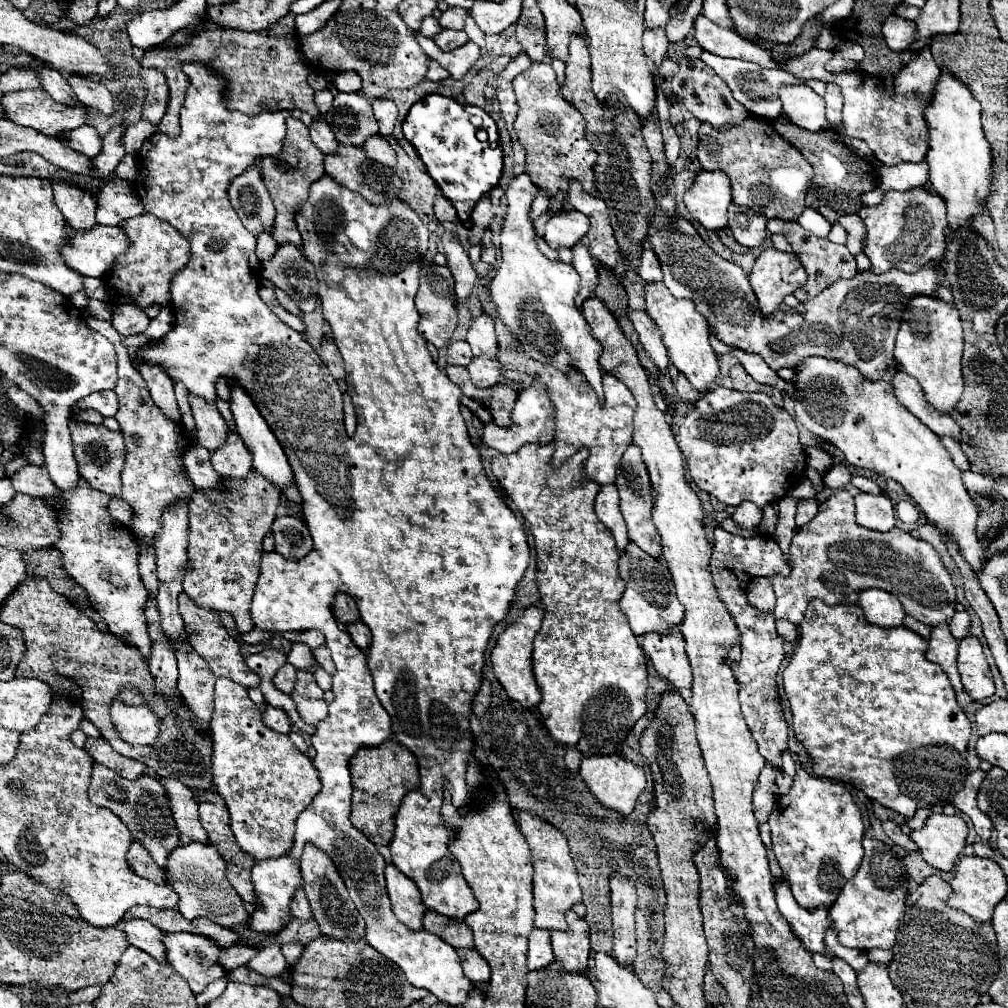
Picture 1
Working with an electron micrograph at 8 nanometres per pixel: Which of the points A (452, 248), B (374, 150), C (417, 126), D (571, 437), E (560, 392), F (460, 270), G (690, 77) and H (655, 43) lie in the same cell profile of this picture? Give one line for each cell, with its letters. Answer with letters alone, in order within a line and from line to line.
A F
B
C
D E
G
H

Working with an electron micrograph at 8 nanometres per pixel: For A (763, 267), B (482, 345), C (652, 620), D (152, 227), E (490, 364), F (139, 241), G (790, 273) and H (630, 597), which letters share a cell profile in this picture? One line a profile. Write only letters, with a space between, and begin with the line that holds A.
A G
B
C H
D F
E

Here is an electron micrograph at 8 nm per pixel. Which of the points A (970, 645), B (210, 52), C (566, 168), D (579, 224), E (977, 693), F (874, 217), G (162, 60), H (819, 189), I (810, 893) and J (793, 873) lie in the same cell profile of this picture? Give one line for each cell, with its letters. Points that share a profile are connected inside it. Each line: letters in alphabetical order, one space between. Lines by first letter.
A E
B G
C
D
F
H
I J

